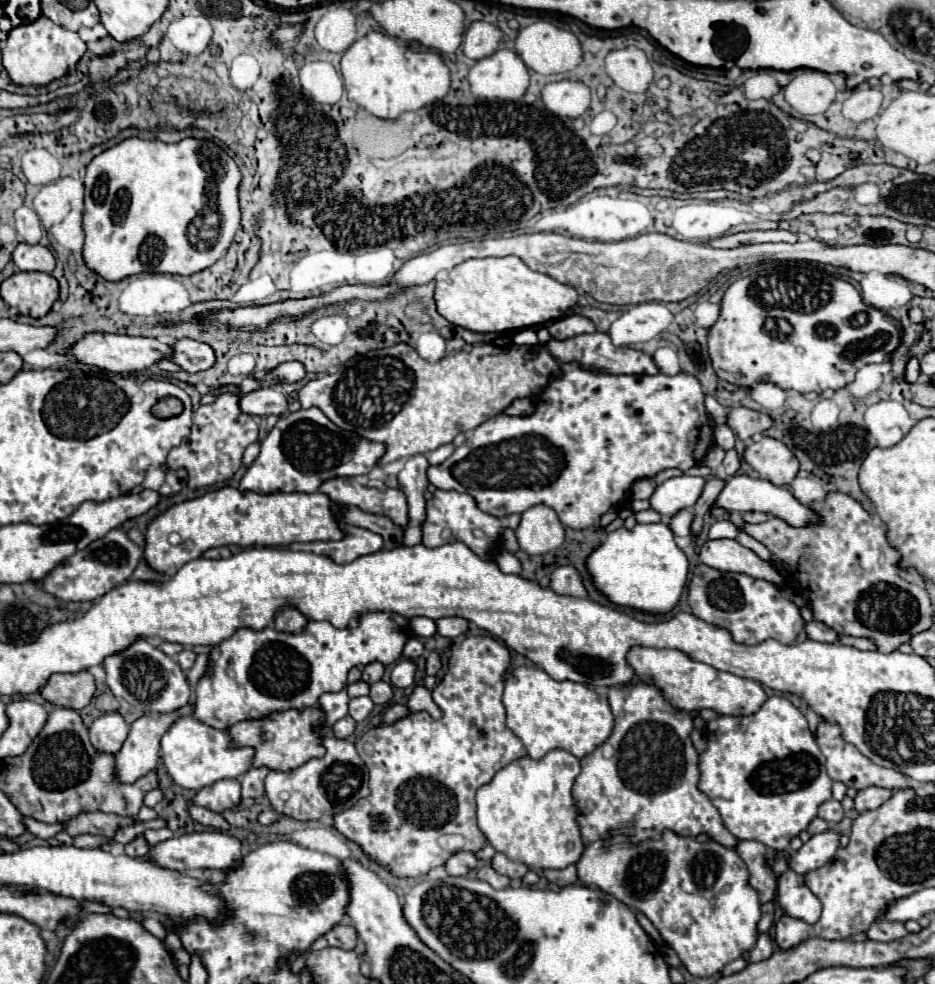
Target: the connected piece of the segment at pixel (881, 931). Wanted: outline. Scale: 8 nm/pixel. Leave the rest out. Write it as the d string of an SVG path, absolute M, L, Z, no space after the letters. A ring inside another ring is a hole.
M874 921L870 925L870 929L866 931L868 939L872 941L896 941L908 935L908 931L904 929L902 923L892 923L892 921Z

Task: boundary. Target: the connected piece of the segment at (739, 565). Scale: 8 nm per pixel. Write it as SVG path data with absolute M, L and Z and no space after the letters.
M734 539L706 541L700 549L700 561L718 571L738 571L754 579L766 579L778 587L784 585L784 577L776 565L762 561L754 551L742 547Z

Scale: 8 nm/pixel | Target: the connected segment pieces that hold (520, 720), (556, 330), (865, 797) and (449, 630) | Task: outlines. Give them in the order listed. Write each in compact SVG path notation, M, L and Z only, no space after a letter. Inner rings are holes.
M516 667L508 677L504 685L502 703L506 709L506 725L512 729L514 735L518 735L532 759L542 759L552 749L566 749L572 755L586 757L592 753L598 745L602 745L614 727L614 717L608 705L606 697L600 697L596 691L588 689L582 683L574 681L554 681L546 671L540 667Z
M566 315L562 319L556 319L548 325L548 331L554 339L570 339L570 337L576 337L576 335L582 335L582 333L594 333L596 327L594 323L588 319L588 317L582 317L582 315Z
M866 787L862 791L858 791L856 799L854 799L854 807L858 813L864 813L868 809L878 809L878 805L882 805L882 801L886 801L886 797L890 797L890 789L878 789L878 787Z
M444 617L444 619L438 619L436 625L438 625L438 633L450 639L464 635L468 629L468 621L462 617Z

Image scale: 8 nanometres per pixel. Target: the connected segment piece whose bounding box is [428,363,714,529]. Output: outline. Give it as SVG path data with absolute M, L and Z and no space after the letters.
M562 363L560 367L562 375L550 379L550 399L548 401L540 401L538 407L534 409L532 415L528 417L512 417L506 413L494 415L488 421L484 421L482 425L478 425L470 437L464 441L464 445L456 447L456 451L442 461L440 465L430 465L428 467L428 481L436 487L436 489L452 489L458 493L468 493L476 499L478 507L484 513L496 515L496 517L506 517L512 513L524 513L526 509L534 507L534 505L548 505L552 507L560 521L566 527L572 529L588 529L592 527L606 511L614 509L618 505L618 501L622 501L624 497L628 497L630 487L636 479L642 477L654 477L656 473L668 469L668 467L678 467L682 471L698 465L702 461L702 457L706 455L706 449L714 443L714 435L712 435L712 427L708 421L708 413L704 407L704 391L698 383L698 379L690 373L678 373L678 375L664 375L664 373L656 373L656 375L610 375L610 373L590 373L586 369L580 369L576 363Z

